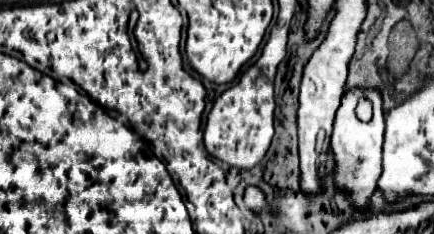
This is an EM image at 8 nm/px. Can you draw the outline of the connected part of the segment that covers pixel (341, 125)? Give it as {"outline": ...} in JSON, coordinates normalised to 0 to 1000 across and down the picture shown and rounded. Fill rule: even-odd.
{"outline":[[[804,376],[786,419],[786,453],[776,470],[763,573],[763,641],[776,684],[776,803],[809,821],[809,855],[823,889],[846,889],[850,838],[869,803],[869,769],[878,752],[878,615],[882,615],[882,427],[873,376]],[[832,410],[846,410],[859,436],[859,504],[850,521],[832,521],[818,496],[818,444]]]}

